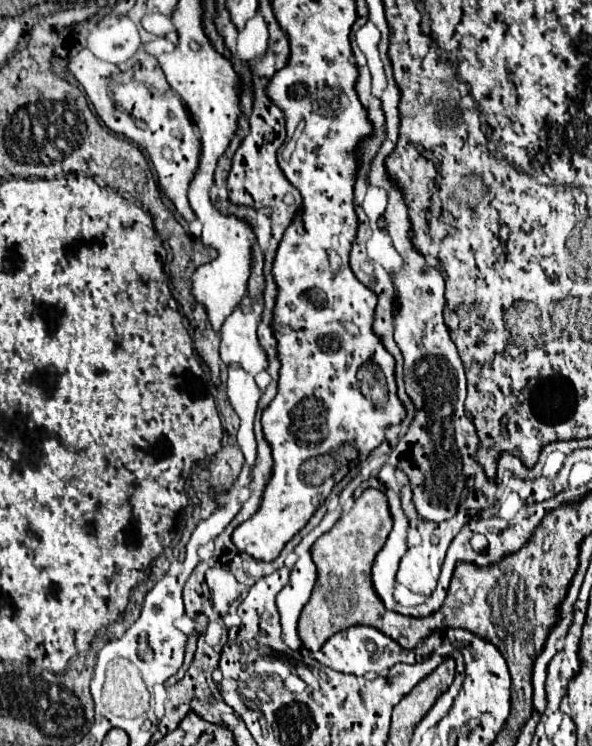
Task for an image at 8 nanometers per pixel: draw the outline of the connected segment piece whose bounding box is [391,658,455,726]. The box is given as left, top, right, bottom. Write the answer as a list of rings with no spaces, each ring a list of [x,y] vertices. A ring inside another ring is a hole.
[[[445,658],[445,662],[433,670],[429,676],[425,676],[393,710],[391,726],[417,726],[419,718],[431,710],[435,704],[435,698],[451,686],[455,678],[455,660]]]

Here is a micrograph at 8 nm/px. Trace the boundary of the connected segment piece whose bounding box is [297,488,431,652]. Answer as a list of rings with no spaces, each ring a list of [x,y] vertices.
[[[371,488],[365,490],[361,498],[355,500],[353,508],[343,514],[339,522],[311,548],[313,560],[317,564],[317,584],[313,588],[311,600],[301,612],[297,630],[303,646],[313,652],[317,652],[335,632],[357,624],[381,630],[403,648],[415,648],[431,632],[431,626],[427,626],[427,618],[403,616],[383,606],[381,598],[371,586],[371,578],[363,574],[363,534],[371,534]]]

